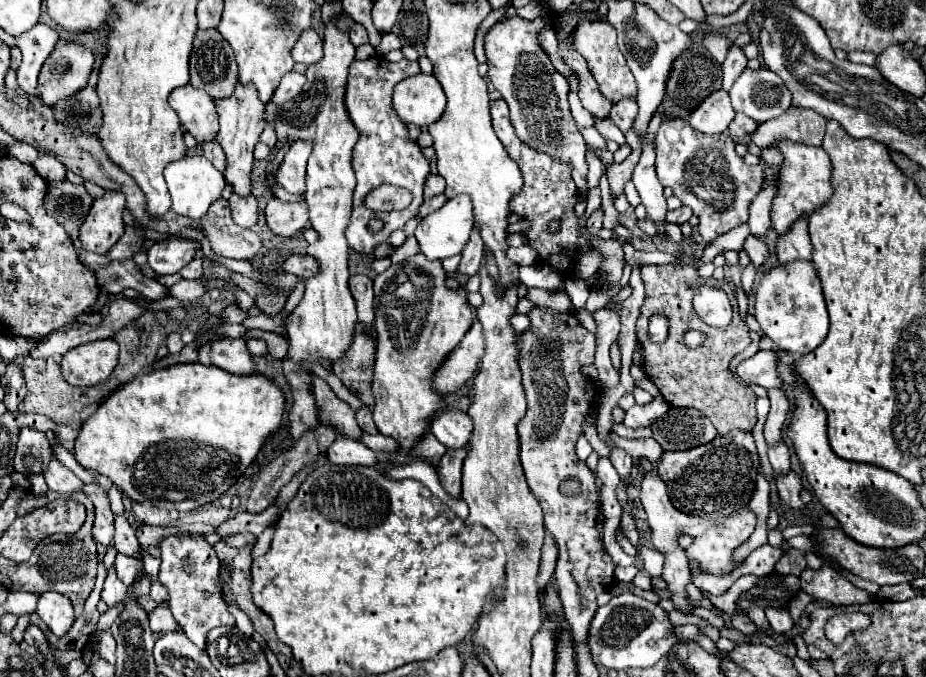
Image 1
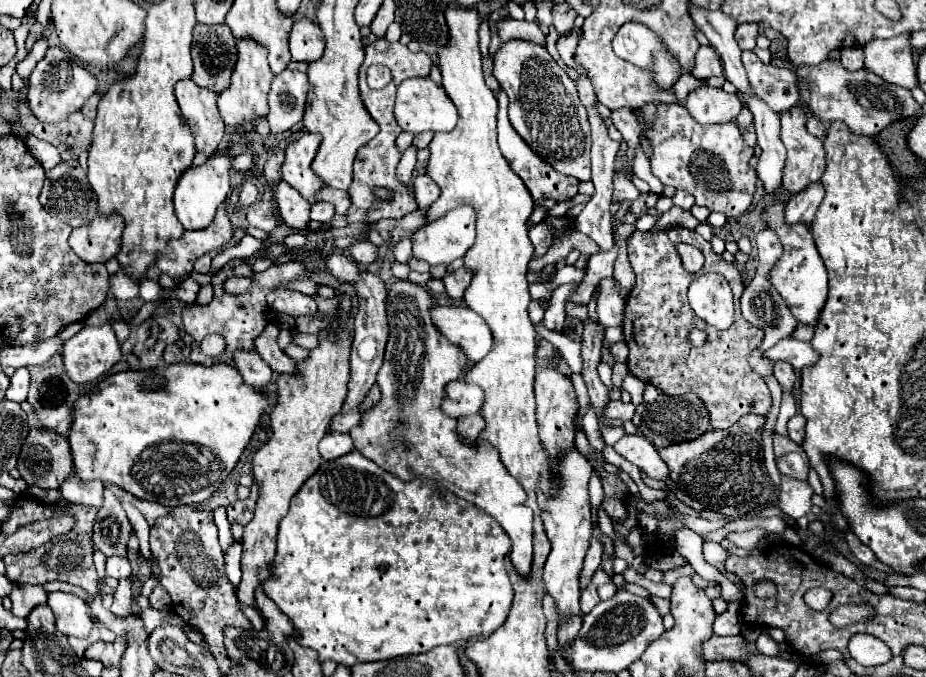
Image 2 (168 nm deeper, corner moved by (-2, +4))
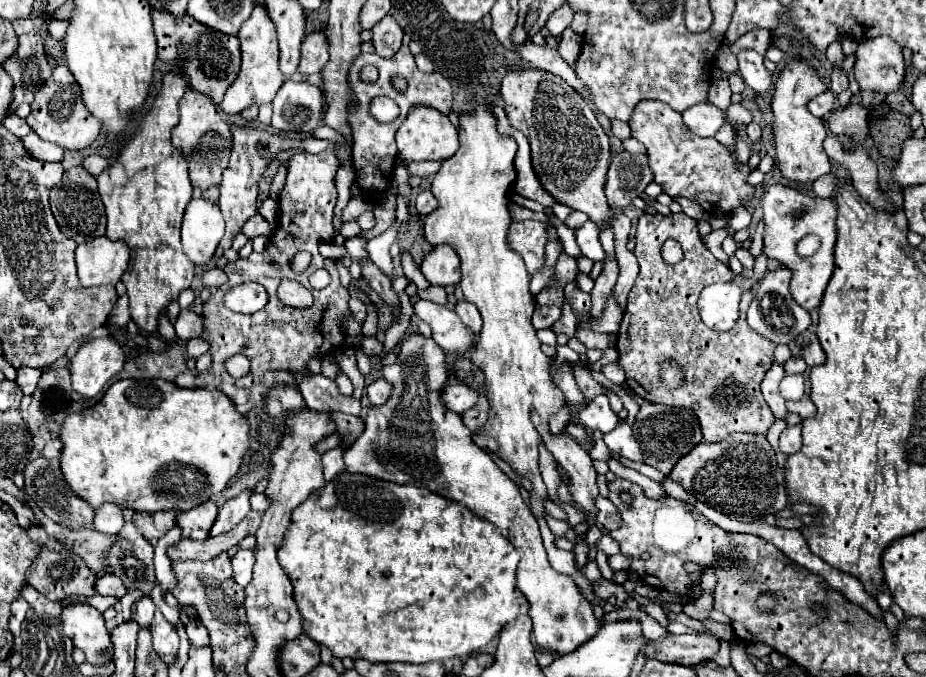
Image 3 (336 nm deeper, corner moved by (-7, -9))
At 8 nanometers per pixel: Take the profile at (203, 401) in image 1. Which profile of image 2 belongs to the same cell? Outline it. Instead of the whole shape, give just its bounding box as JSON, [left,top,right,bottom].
[69,362,267,508]

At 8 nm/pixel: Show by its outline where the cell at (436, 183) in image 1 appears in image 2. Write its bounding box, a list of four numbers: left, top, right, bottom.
[413,174,441,208]

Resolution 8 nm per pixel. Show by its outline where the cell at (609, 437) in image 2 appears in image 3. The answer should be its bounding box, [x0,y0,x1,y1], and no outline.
[574,395,620,433]

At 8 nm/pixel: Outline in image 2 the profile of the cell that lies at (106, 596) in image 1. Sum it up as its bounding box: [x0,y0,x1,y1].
[111,578,131,616]

